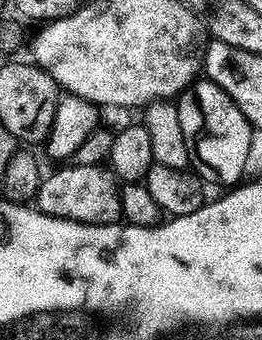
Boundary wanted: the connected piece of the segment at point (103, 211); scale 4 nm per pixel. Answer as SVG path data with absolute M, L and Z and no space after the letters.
M73 162L59 167L62 168L52 172L51 175L49 172L39 185L36 192L37 210L52 217L60 217L77 223L91 223L92 225L108 225L109 223L117 223L122 219L122 192L119 180L113 171L102 165L76 165Z

